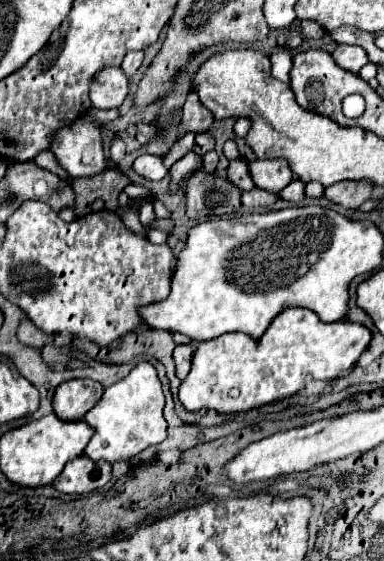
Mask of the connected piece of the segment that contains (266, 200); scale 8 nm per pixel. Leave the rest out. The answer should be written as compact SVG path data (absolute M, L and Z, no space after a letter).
M255 187L255 189L247 191L247 193L243 193L241 201L243 201L243 207L247 207L247 209L257 209L257 207L267 207L267 205L275 203L275 201L277 201L277 195Z

